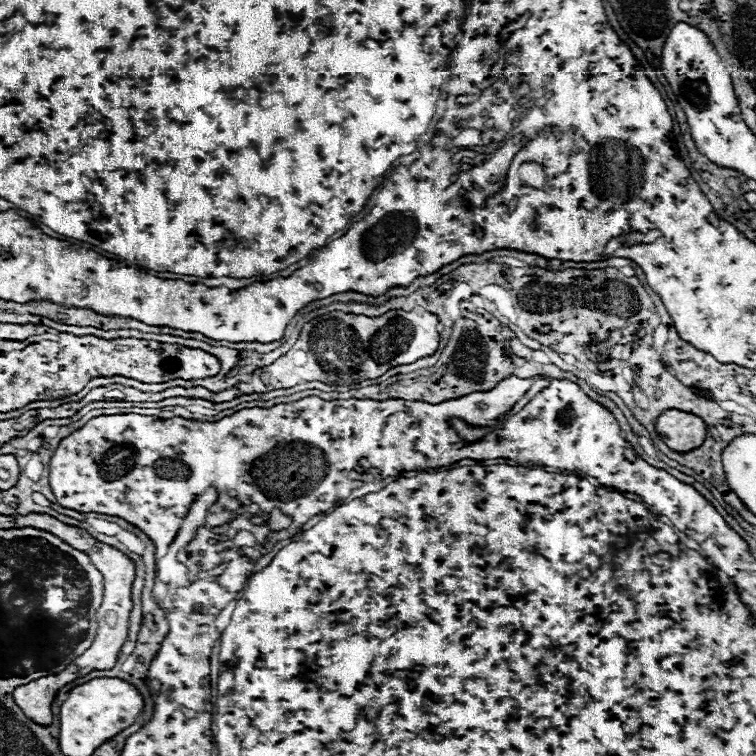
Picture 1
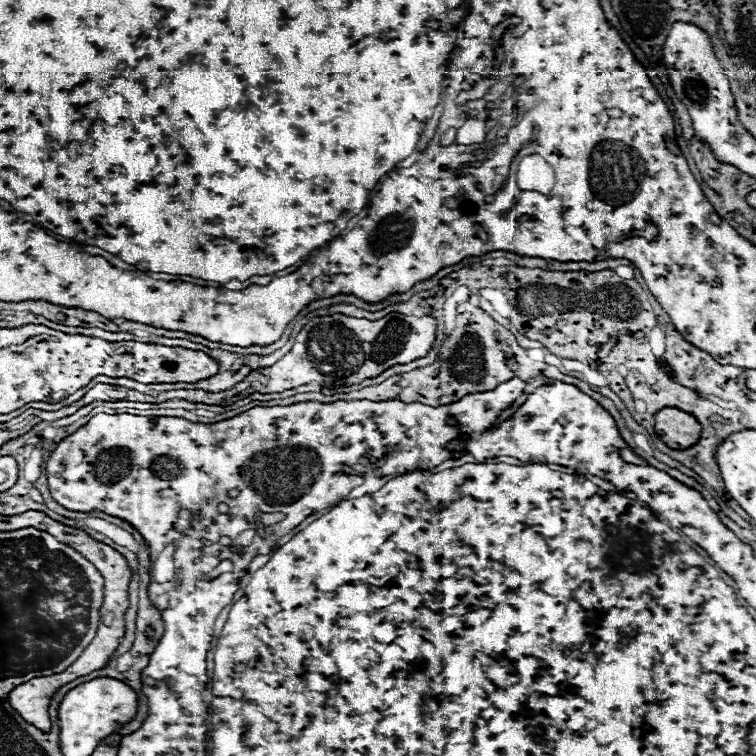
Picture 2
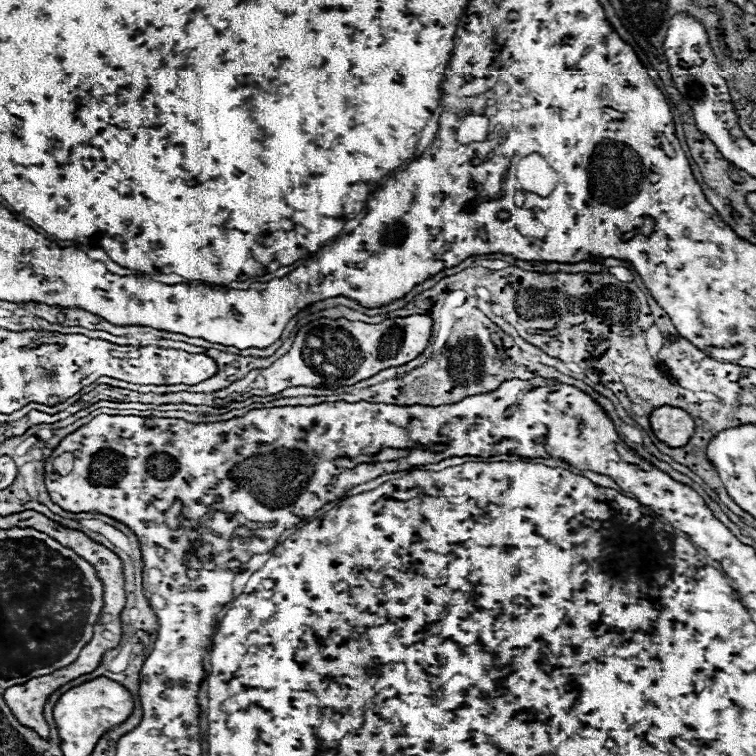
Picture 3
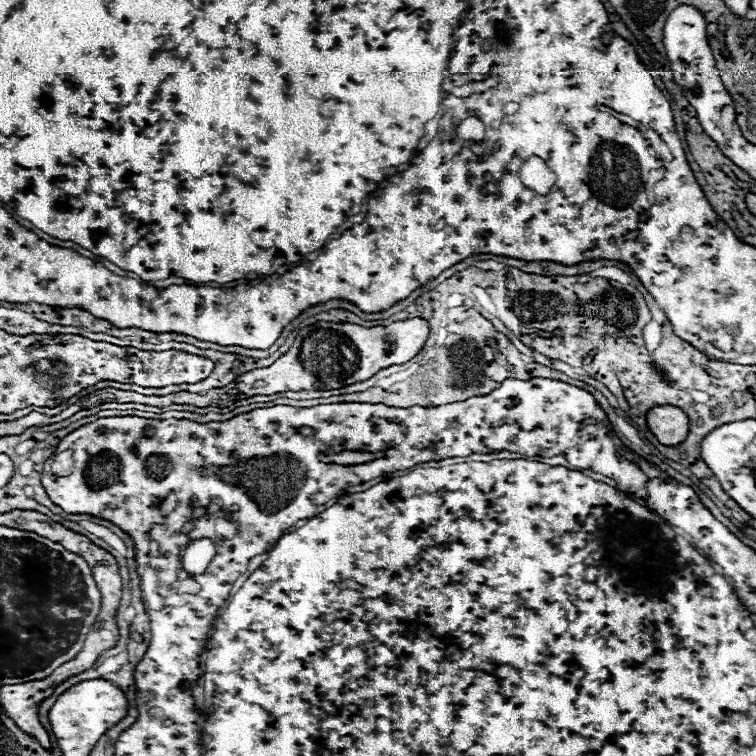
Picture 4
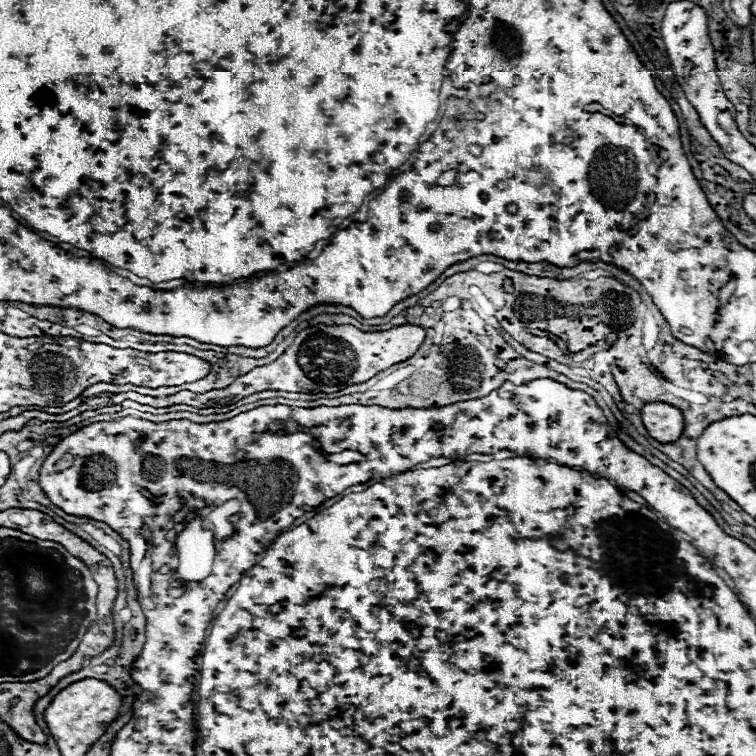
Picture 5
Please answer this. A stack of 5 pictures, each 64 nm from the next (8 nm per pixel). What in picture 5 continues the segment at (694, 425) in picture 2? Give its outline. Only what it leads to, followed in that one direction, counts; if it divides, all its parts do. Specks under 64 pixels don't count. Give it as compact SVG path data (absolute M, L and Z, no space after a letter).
M664 402L646 404L642 408L642 422L648 434L662 444L676 442L684 432L684 414Z

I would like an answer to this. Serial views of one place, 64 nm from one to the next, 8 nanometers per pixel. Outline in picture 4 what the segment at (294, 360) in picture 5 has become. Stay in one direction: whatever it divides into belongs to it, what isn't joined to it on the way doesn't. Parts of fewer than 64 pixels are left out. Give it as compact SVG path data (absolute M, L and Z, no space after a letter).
M408 318L374 328L364 328L350 322L314 322L296 334L292 348L272 366L250 370L220 390L228 390L228 406L250 396L286 390L338 390L364 382L382 368L412 360L426 344L428 334L430 324L424 318Z

